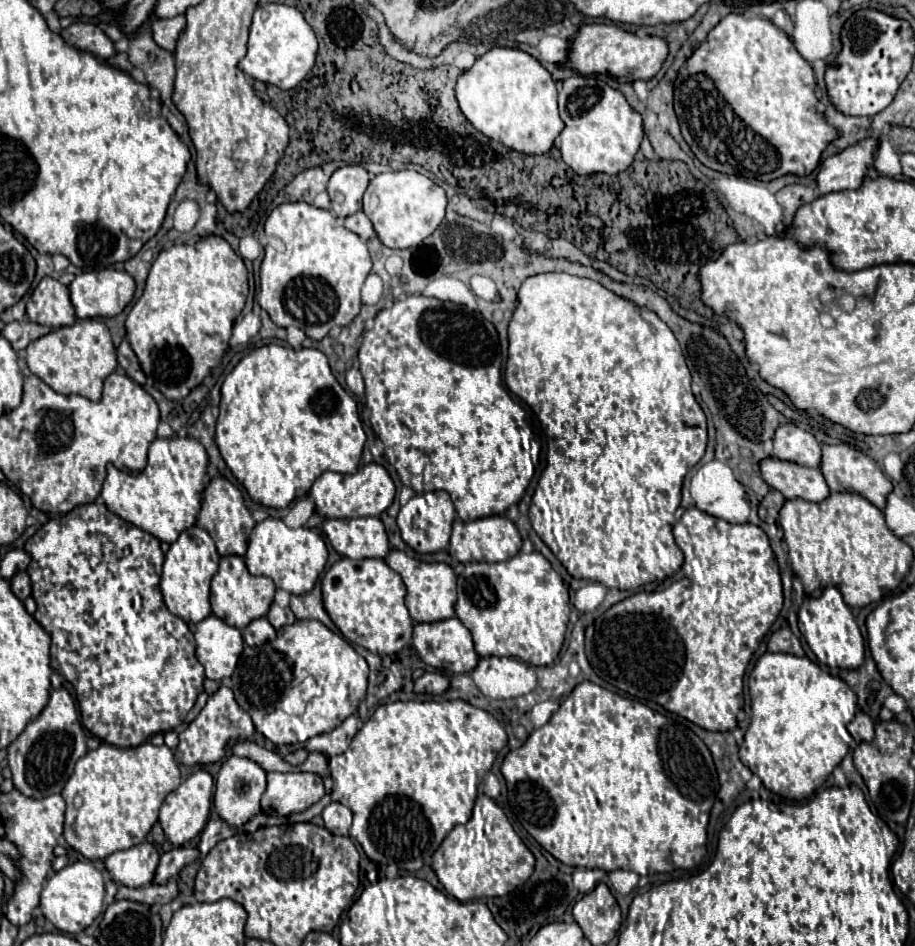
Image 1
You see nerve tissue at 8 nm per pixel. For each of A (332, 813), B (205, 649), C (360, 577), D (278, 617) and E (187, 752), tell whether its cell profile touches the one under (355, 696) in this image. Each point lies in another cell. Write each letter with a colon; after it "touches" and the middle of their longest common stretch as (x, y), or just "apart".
A: apart
B: touches (237, 663)
C: touches (347, 639)
D: touches (287, 625)
E: touches (241, 706)

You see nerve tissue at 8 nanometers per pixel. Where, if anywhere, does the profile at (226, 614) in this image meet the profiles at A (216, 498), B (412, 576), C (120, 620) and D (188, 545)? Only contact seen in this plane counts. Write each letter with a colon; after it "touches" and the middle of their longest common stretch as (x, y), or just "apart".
A: touches (233, 554)
B: apart
C: apart
D: touches (210, 586)

